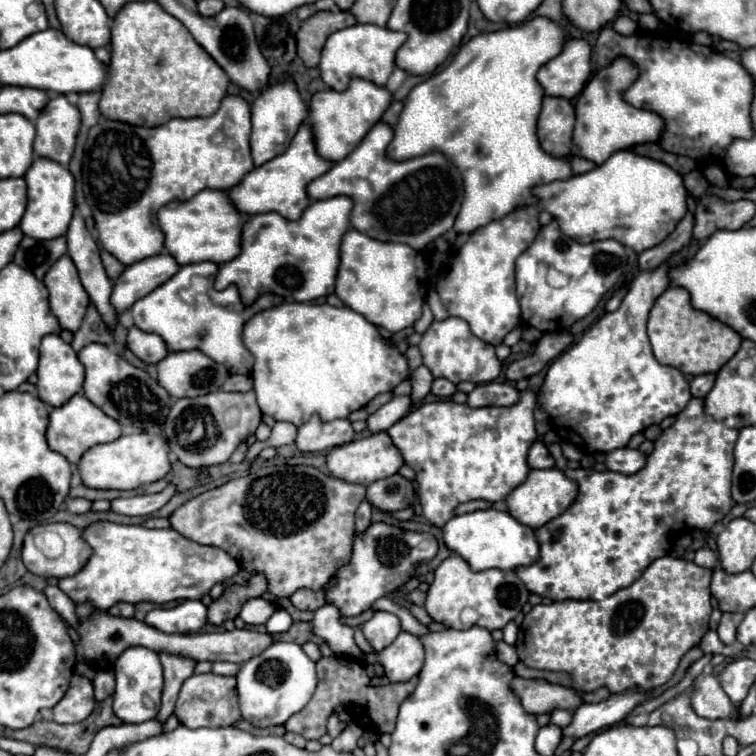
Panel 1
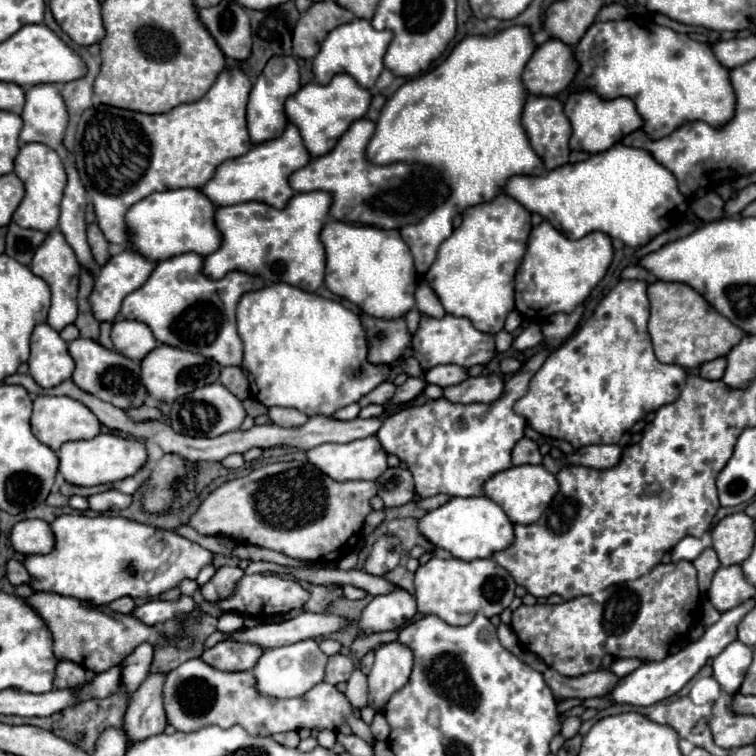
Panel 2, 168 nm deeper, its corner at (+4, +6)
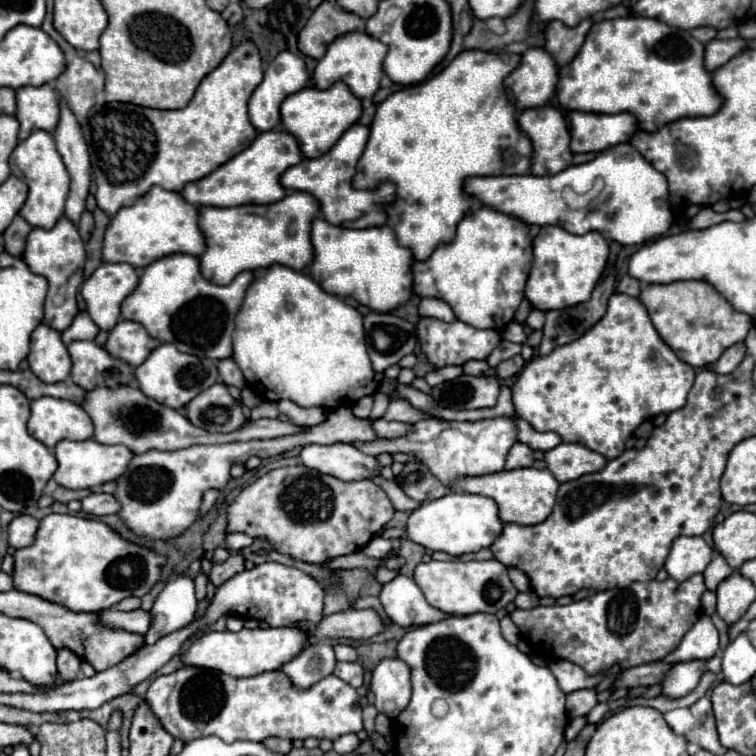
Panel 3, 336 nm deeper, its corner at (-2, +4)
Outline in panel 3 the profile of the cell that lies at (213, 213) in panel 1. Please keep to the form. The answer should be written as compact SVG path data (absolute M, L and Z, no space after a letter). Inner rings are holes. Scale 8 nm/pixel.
M154 186L148 194L136 200L134 206L122 208L112 220L104 236L102 258L104 262L128 262L142 270L154 262L154 258L164 258L166 254L202 254L202 234L198 234L198 208L186 202L178 192L168 192Z

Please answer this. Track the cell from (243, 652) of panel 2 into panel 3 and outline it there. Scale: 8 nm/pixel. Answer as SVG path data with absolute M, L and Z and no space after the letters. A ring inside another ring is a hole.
M242 628L240 632L206 632L194 644L188 648L188 652L182 656L186 666L198 666L198 668L210 668L224 672L228 676L246 678L256 676L268 670L278 670L284 662L292 660L308 642L308 636L302 628L256 628L248 630Z

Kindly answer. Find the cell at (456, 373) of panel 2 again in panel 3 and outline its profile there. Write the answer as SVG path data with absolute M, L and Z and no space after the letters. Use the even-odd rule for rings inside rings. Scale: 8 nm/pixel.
M470 360L462 366L464 374L470 374L470 376L482 376L486 372L490 372L490 366L484 362L484 360Z

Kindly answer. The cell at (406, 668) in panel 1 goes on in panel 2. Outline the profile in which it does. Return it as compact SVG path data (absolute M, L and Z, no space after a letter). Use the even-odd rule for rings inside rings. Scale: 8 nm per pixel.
M400 642L384 644L376 650L372 670L368 674L368 706L380 710L390 696L406 686L412 672L412 652Z

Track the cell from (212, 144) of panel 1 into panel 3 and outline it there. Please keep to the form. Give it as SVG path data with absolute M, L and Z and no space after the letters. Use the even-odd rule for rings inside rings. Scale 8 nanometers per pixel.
M246 42L230 50L182 110L154 110L122 102L110 102L104 108L94 106L82 132L92 158L98 208L114 216L122 206L132 206L152 186L180 192L188 182L198 182L198 178L246 150L256 138L248 120L248 100L260 82L260 54L252 42Z

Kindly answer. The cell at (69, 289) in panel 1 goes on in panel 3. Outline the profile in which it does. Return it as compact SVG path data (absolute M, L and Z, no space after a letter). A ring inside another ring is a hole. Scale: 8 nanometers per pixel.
M62 216L52 230L42 230L34 228L26 240L26 250L22 254L22 260L28 264L28 268L34 274L40 274L48 280L48 296L44 302L44 324L52 326L54 330L62 332L66 330L74 316L78 314L78 304L76 304L76 294L78 286L82 284L82 270L84 270L84 242L76 230L76 226Z

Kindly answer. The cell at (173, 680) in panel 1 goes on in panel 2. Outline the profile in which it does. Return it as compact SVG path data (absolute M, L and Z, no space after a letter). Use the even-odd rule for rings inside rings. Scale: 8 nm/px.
M150 674L130 696L122 724L128 746L164 732L166 716L162 704L162 684L164 674Z

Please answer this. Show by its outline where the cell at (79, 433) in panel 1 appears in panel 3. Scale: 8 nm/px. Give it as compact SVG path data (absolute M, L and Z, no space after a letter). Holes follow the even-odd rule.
M38 398L32 400L28 432L44 446L54 448L60 440L88 440L94 436L94 424L82 406L70 400Z

